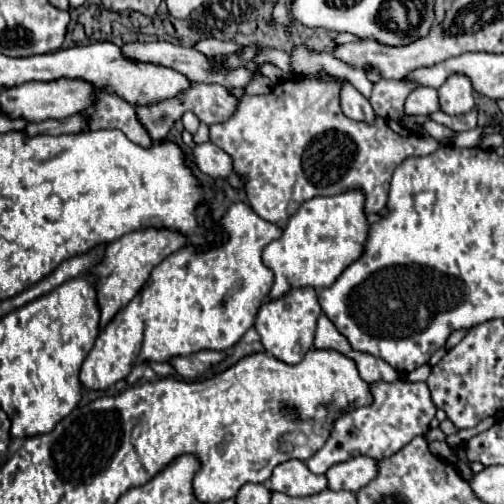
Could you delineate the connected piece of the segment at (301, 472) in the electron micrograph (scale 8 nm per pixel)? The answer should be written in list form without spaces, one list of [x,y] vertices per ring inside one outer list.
[[[289,459],[285,463],[279,463],[273,469],[269,483],[273,491],[283,491],[287,495],[299,495],[299,497],[315,495],[327,489],[325,475],[315,475],[299,459]]]

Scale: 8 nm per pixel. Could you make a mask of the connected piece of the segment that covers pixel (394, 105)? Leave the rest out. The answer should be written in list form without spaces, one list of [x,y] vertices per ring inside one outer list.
[[[379,79],[373,85],[373,93],[369,97],[369,103],[373,107],[373,111],[379,117],[387,117],[387,119],[399,119],[403,117],[403,103],[407,99],[407,95],[415,89],[415,83],[405,83],[405,81],[387,81],[387,79]]]

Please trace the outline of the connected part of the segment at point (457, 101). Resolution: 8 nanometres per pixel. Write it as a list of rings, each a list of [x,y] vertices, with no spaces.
[[[453,75],[439,87],[439,105],[447,115],[463,115],[475,107],[471,83],[463,75]]]

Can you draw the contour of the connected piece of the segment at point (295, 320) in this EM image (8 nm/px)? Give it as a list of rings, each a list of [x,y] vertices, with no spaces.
[[[299,287],[299,289],[291,289],[287,295],[279,297],[279,299],[267,299],[259,309],[255,329],[269,355],[277,357],[283,363],[295,365],[313,347],[315,325],[317,325],[319,315],[321,315],[321,307],[319,307],[315,289]]]

